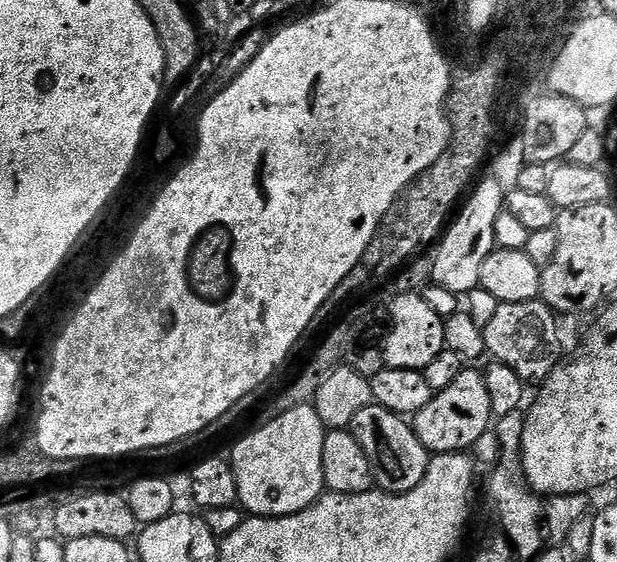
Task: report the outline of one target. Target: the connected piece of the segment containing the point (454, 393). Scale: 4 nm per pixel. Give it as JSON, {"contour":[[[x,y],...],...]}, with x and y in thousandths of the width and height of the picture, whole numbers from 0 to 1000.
{"contour":[[[749,653],[744,673],[737,673],[724,694],[703,698],[699,715],[692,715],[692,722],[686,722],[686,730],[668,742],[673,772],[697,808],[754,804],[784,779],[791,762],[794,767],[802,747],[796,730],[796,705],[789,701],[784,660],[773,657],[771,662],[767,655],[771,653]]]}

